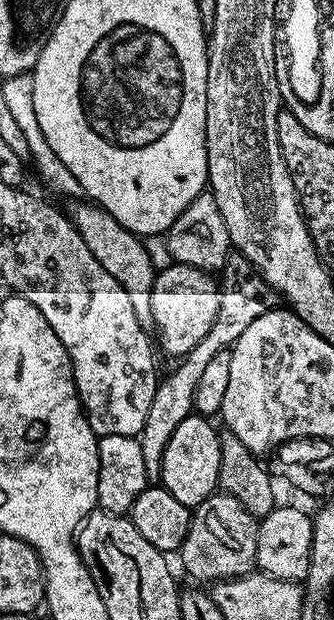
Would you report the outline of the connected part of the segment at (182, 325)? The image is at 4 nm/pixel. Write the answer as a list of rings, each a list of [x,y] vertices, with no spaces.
[[[173,263],[153,277],[151,310],[153,327],[158,332],[158,346],[170,356],[182,358],[210,332],[220,309],[217,279],[200,268]]]

